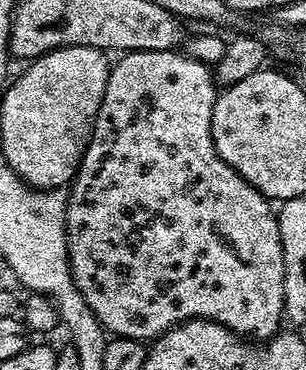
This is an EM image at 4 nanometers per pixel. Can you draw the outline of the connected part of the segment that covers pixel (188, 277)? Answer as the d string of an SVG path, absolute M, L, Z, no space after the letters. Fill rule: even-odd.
M181 50L126 52L120 58L122 60L118 64L116 61L109 69L109 81L105 87L103 102L97 111L97 119L93 121L93 135L89 137L85 157L82 158L67 192L66 244L69 246L70 268L73 271L75 286L81 291L105 332L113 336L152 342L164 332L171 331L177 324L184 324L186 320L214 320L242 337L256 338L261 342L276 336L285 315L285 266L277 212L260 190L249 185L231 165L223 162L223 158L217 153L213 141L213 107L219 95L219 85L214 69Z

